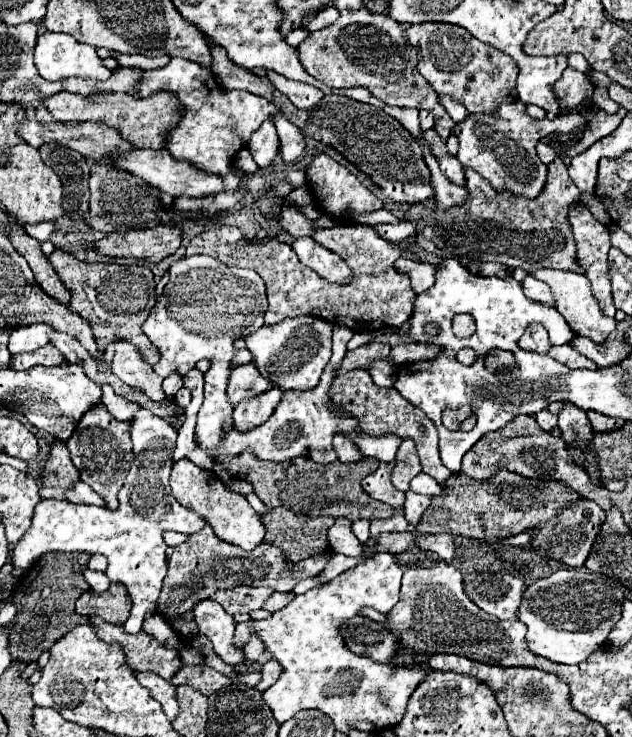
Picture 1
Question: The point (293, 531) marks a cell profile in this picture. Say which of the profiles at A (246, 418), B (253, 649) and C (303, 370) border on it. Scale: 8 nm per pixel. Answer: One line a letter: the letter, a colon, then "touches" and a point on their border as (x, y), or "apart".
A: apart
B: apart
C: apart

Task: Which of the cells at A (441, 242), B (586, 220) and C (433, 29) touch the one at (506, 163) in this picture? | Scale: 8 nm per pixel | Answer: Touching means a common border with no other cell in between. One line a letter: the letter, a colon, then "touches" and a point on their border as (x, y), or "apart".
A: touches (486, 180)
B: apart
C: touches (495, 109)

